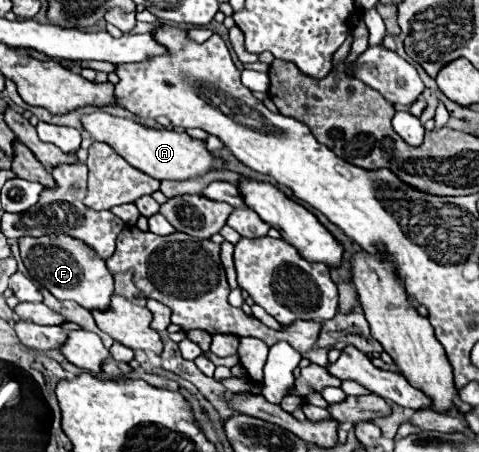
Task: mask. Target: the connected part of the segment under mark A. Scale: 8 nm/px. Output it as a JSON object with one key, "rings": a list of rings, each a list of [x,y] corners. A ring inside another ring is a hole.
{"rings":[[[97,110],[83,120],[83,128],[99,142],[107,142],[115,148],[119,156],[123,156],[133,168],[157,178],[157,180],[189,180],[189,178],[201,178],[211,170],[223,170],[225,160],[215,156],[207,150],[205,140],[191,138],[189,134],[179,134],[175,130],[153,130],[147,126],[141,126],[135,120],[127,118],[115,118],[103,110]]]}

